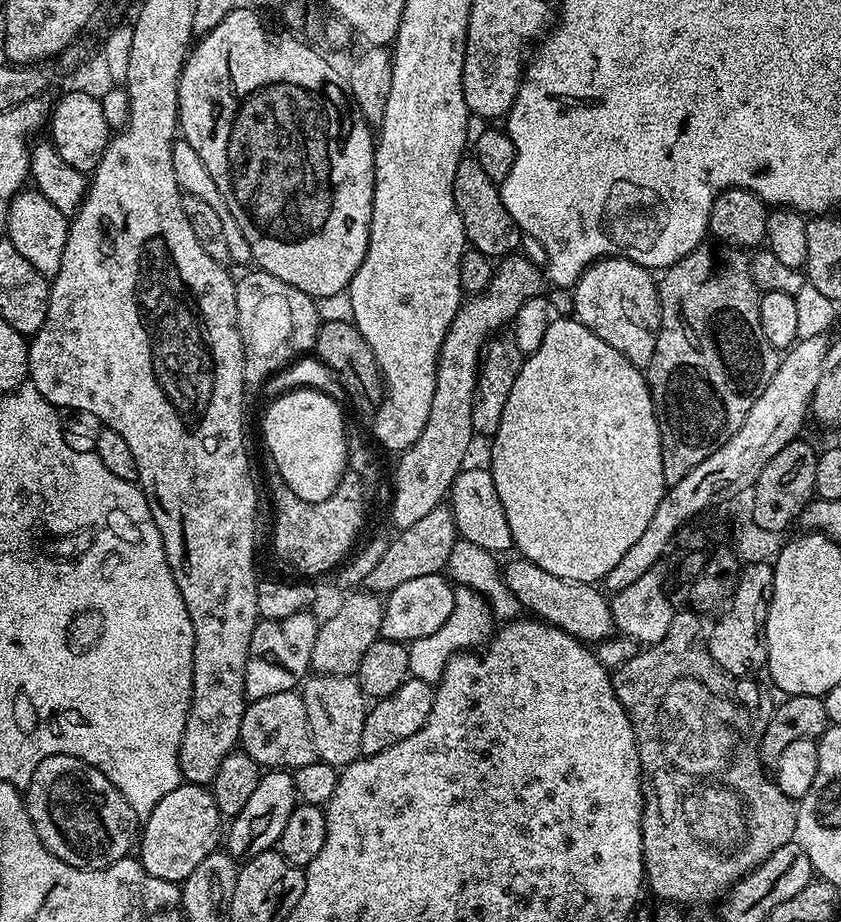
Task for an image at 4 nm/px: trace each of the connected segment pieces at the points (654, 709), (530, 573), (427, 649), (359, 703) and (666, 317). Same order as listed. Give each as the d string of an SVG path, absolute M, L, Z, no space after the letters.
M677 611L670 622L670 630L666 630L666 638L656 644L647 645L637 656L628 656L622 665L611 673L618 702L622 702L622 706L631 716L632 727L635 728L637 741L641 745L657 743L658 728L654 721L660 715L660 703L666 690L670 690L674 682L689 676L720 686L723 685L723 680L726 680L725 672L717 666L708 652L705 637L696 633L700 624L696 621L697 613L692 612Z
M516 558L502 573L521 609L535 619L553 624L581 642L608 642L613 639L616 623L612 617L612 606L609 597L596 584L558 578L558 574L549 574L542 570L542 566L534 566L523 558Z
M466 586L457 587L455 592L455 608L446 622L434 634L409 643L407 647L409 675L413 679L426 681L430 685L439 683L451 656L461 651L481 647L491 639L493 632L494 617L487 599Z
M316 674L303 681L302 695L317 757L337 770L360 759L362 726L370 708L367 703L364 705L366 695L357 681L352 676Z
M702 242L659 277L658 287L660 329L646 379L660 423L662 474L665 485L671 486L682 482L698 462L706 462L718 446L738 434L738 426L746 422L750 406L758 402L758 394L762 394L770 378L774 378L781 357L777 348L766 342L766 334L762 334L762 318L758 318L762 293L752 281L747 251L719 242Z

